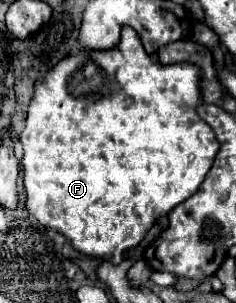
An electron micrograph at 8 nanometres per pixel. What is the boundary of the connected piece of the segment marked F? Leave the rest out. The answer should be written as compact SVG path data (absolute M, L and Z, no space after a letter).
M124 25L120 33L120 45L116 49L106 51L80 49L72 57L64 57L64 61L58 61L48 71L48 77L44 77L40 85L36 85L32 101L28 105L26 127L20 135L20 143L24 147L22 165L24 165L24 191L28 211L42 225L56 229L64 237L70 237L70 243L76 251L104 261L120 263L130 247L140 245L140 241L146 237L146 233L150 231L150 227L156 223L158 217L166 215L172 207L176 207L178 203L182 203L184 199L188 199L198 191L206 173L212 167L212 161L220 145L212 133L212 127L208 127L208 123L198 117L196 113L198 103L200 103L200 69L196 69L196 65L160 65L158 61L152 61L152 57L142 49L140 37L136 37L136 31L128 29L128 25Z

